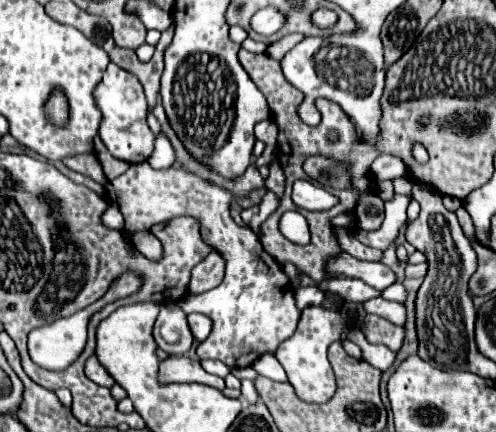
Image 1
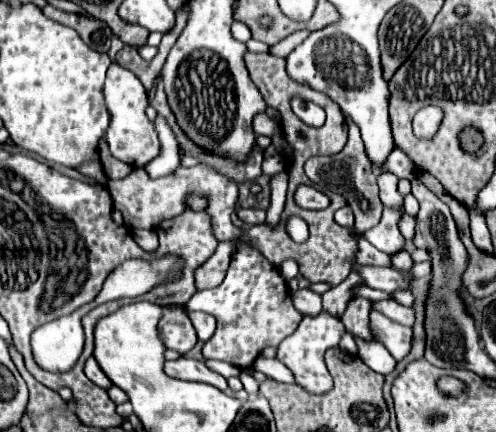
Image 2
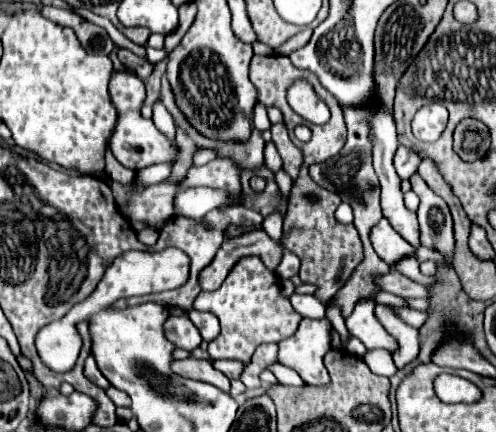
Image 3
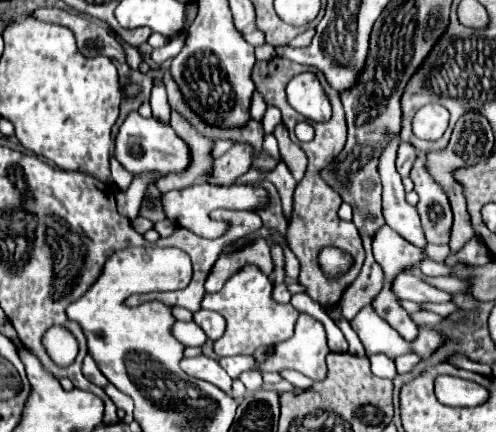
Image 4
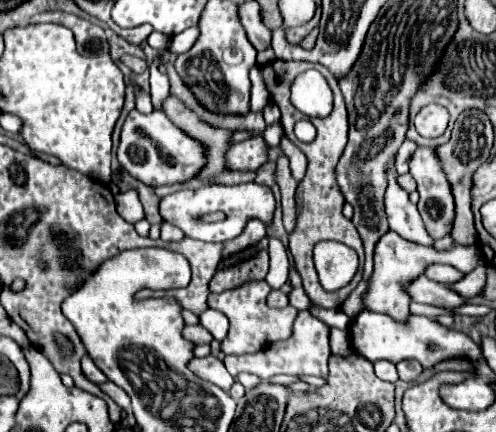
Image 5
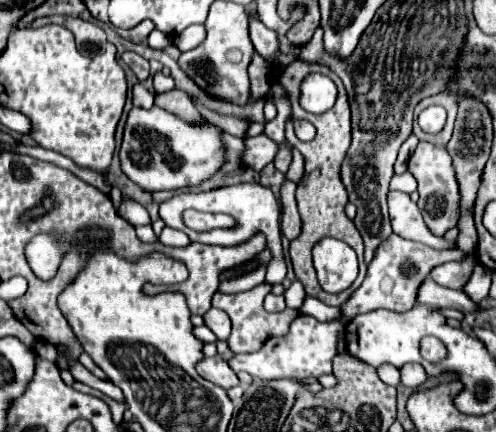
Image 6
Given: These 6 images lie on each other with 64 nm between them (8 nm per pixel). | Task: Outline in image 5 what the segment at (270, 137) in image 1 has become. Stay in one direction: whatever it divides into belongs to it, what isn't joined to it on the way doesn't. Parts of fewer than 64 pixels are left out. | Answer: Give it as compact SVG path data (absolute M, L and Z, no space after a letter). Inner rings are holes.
M254 64L252 70L250 70L250 80L252 80L252 100L250 100L250 110L258 112L262 110L268 100L270 100L270 94L266 90L266 84L264 84L264 76L262 76L262 68L260 64Z

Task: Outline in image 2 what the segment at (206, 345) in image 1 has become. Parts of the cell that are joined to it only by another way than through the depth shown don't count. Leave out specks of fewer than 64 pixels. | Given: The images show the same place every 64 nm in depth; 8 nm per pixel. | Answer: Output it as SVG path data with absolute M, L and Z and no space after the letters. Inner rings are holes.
M194 166L194 168L178 168L174 174L152 180L144 168L134 168L130 172L130 176L122 178L122 180L108 180L108 190L112 194L114 200L114 208L118 212L122 212L124 216L124 224L130 226L132 230L138 228L146 228L152 230L156 228L162 220L166 218L174 218L180 212L184 212L184 196L186 192L208 192L208 196L212 196L210 204L208 204L208 214L212 216L212 224L214 224L214 232L218 242L224 240L236 240L242 236L242 230L236 228L230 222L230 216L236 208L238 202L238 184L222 174L218 174L214 168L210 166ZM238 244L224 282L214 290L196 292L196 296L186 304L186 310L208 312L218 320L216 334L202 348L204 358L238 364L238 368L248 368L262 348L278 346L302 320L302 314L292 306L288 286L280 272L272 268L258 250L246 244Z

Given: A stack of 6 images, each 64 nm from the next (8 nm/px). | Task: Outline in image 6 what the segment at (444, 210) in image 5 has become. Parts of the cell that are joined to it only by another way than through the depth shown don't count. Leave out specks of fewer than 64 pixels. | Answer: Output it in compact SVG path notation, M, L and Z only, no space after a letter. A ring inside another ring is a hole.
M420 142L408 160L408 172L418 180L418 208L424 222L436 236L444 236L460 218L460 188L452 164L452 156L446 146L434 146L430 142Z

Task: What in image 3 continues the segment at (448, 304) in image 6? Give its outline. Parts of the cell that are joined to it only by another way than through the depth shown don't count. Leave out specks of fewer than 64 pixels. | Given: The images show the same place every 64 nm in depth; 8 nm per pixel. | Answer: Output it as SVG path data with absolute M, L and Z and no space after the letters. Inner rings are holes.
M390 270L386 276L380 276L378 284L382 286L382 290L392 292L392 294L402 296L402 298L428 298L430 296L426 286L406 278L398 270Z

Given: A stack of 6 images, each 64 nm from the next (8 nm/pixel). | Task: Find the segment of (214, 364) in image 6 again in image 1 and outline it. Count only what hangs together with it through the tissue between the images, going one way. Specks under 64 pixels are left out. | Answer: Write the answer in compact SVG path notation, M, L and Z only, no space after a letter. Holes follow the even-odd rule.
M170 356L160 362L160 380L162 382L198 382L208 384L218 390L224 390L226 384L220 376L208 374L198 360L190 360L186 356Z

